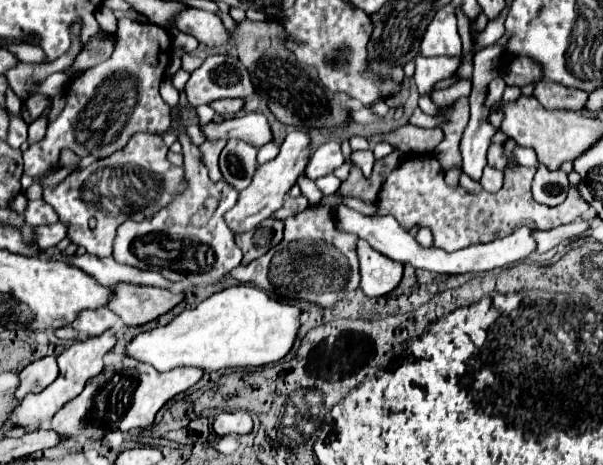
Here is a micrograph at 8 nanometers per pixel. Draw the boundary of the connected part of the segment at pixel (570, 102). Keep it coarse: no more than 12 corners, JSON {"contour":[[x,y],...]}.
{"contour":[[541,79],[533,95],[547,109],[581,111],[587,93]]}

